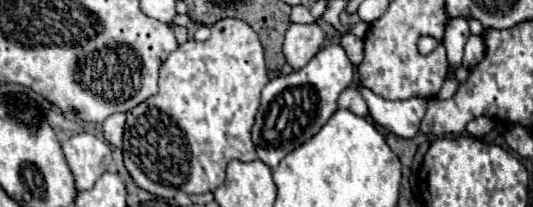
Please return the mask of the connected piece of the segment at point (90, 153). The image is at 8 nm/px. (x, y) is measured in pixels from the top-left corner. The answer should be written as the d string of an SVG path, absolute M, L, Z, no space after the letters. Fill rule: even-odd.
M77 133L63 143L63 155L75 177L77 191L89 191L111 165L111 149L93 133Z

